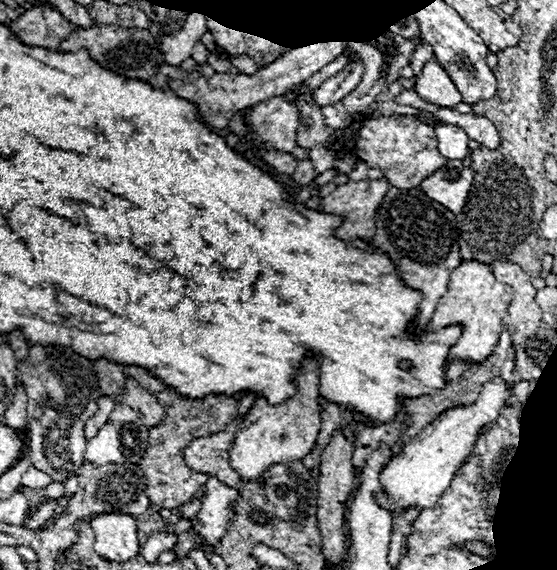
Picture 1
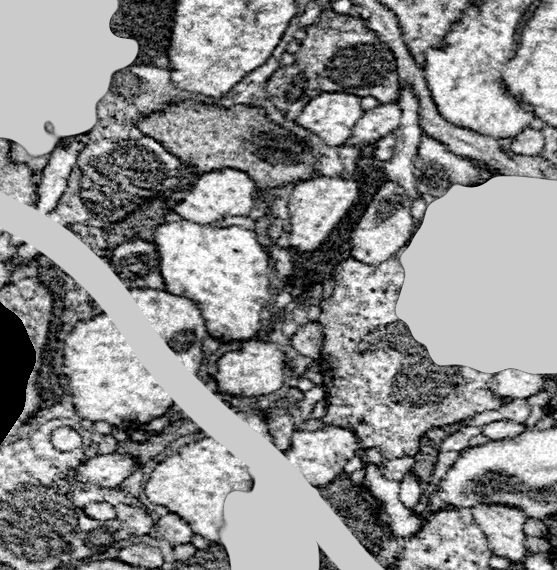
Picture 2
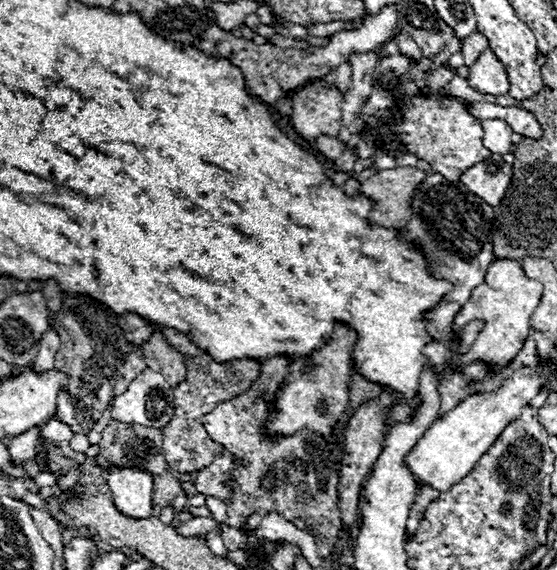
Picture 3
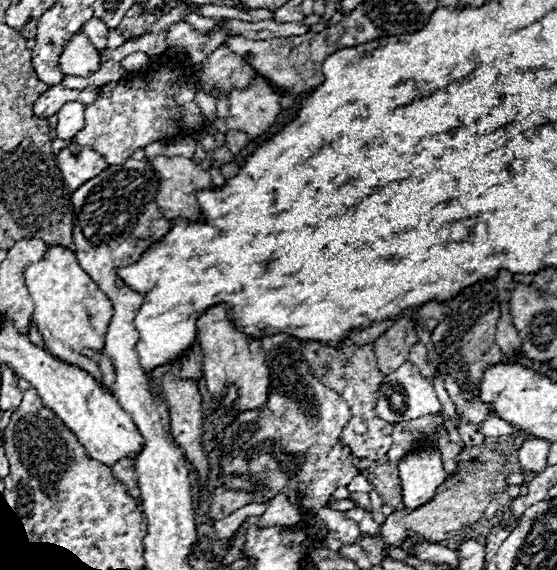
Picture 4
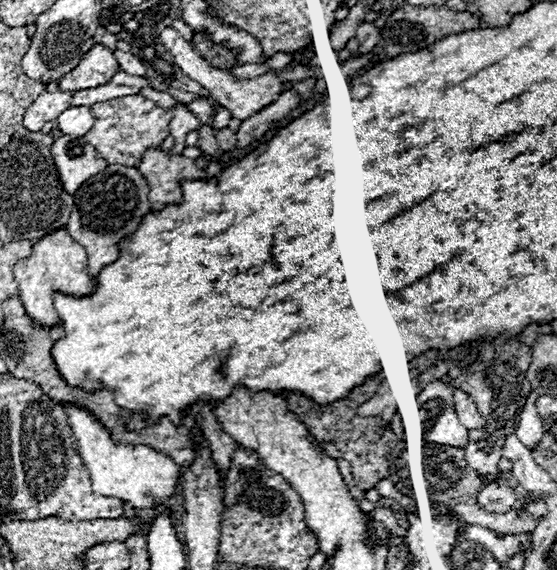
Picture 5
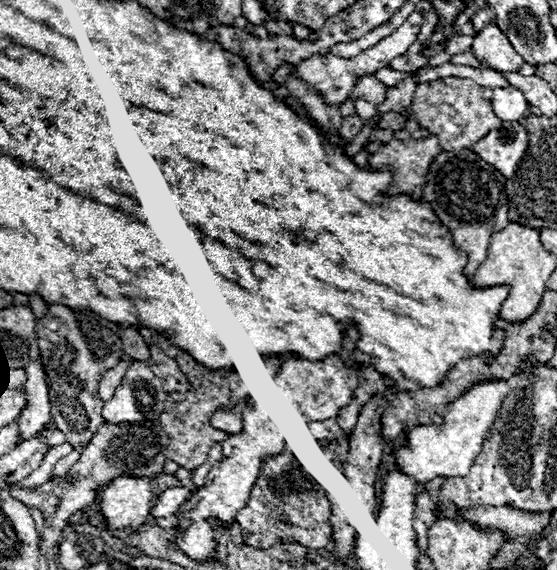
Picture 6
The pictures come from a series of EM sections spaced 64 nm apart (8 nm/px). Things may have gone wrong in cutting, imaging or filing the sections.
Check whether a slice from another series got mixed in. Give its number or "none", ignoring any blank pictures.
2

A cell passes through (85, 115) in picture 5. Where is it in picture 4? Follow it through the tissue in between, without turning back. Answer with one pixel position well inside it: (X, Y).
(70, 119)

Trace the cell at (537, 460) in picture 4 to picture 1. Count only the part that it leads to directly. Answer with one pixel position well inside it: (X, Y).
(8, 485)

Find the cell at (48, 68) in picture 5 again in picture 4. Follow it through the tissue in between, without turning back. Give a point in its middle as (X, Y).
(57, 26)

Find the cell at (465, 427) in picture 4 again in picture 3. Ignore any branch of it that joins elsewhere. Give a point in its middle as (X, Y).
(80, 443)

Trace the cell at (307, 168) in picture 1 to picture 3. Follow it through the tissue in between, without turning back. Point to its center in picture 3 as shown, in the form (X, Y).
(345, 164)

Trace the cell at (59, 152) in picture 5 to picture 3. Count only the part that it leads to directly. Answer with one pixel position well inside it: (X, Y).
(490, 181)

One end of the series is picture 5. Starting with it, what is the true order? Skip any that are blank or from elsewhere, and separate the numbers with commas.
5, 6, 1, 3, 4

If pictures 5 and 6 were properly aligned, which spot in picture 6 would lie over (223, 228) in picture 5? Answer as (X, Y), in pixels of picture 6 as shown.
(350, 206)

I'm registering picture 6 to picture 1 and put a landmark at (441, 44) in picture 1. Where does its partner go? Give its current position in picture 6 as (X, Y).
(500, 6)

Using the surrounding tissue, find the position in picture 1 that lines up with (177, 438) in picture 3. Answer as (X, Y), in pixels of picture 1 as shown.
(155, 474)

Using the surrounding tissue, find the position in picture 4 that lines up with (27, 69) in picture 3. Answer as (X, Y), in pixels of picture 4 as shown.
(539, 66)

